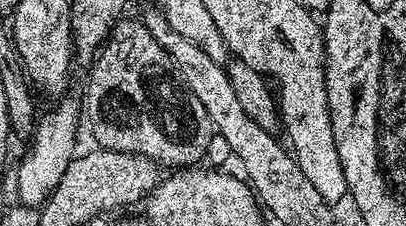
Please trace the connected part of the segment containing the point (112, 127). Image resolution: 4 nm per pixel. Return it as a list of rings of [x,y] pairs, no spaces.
[[[123,17],[115,23],[101,52],[89,64],[86,103],[84,99],[85,122],[86,119],[90,122],[90,131],[99,148],[148,157],[162,169],[193,168],[205,160],[209,142],[216,134],[215,127],[204,105],[200,105],[200,101],[196,101],[194,94],[182,84],[156,37],[152,37],[152,33],[148,33],[146,26],[137,18],[130,18]]]

